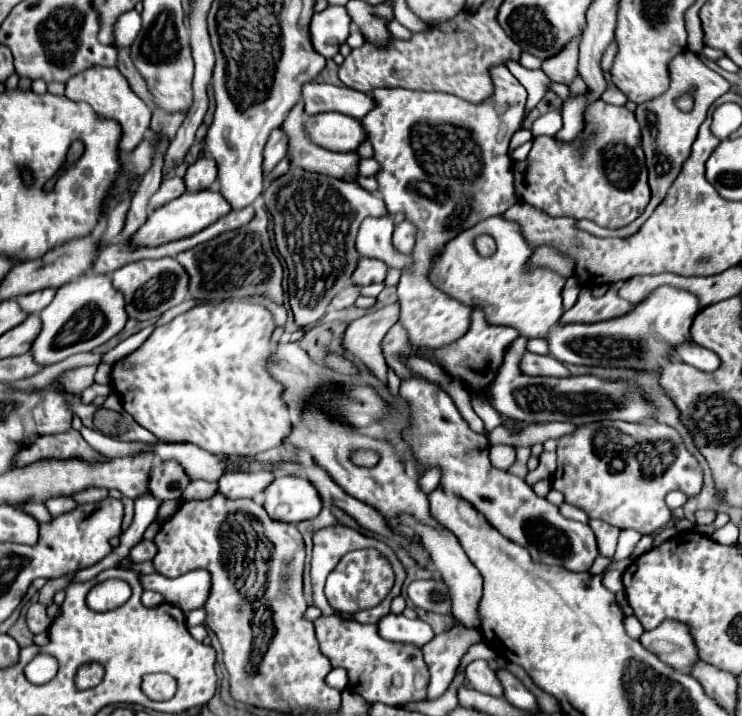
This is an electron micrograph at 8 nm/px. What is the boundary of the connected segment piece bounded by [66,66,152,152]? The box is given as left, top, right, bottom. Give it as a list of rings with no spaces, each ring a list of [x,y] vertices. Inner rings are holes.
[[[92,66],[76,76],[72,76],[68,82],[66,82],[66,96],[74,102],[88,102],[100,116],[104,118],[112,118],[112,120],[118,120],[122,124],[122,130],[124,130],[124,138],[120,142],[120,150],[124,152],[132,152],[146,136],[146,132],[150,130],[150,108],[146,106],[146,102],[142,98],[138,98],[128,80],[122,76],[122,72],[112,66]]]

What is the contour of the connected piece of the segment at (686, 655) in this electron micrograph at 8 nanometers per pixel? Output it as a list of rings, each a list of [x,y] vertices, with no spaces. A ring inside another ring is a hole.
[[[666,620],[654,630],[644,632],[640,642],[674,670],[690,670],[700,660],[696,640],[684,622]]]

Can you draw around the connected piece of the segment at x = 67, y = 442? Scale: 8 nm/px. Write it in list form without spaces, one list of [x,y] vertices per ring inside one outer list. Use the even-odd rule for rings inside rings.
[[[70,430],[68,434],[44,436],[36,440],[30,448],[24,448],[24,452],[20,452],[20,458],[16,458],[14,466],[24,466],[44,456],[82,456],[86,460],[102,460],[98,458],[98,452],[80,436],[80,432]]]

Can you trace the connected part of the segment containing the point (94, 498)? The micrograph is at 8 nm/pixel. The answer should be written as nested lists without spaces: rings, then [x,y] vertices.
[[[90,488],[90,490],[84,490],[80,494],[74,494],[74,500],[80,502],[80,504],[86,504],[86,502],[100,502],[108,498],[108,490],[104,488]]]

